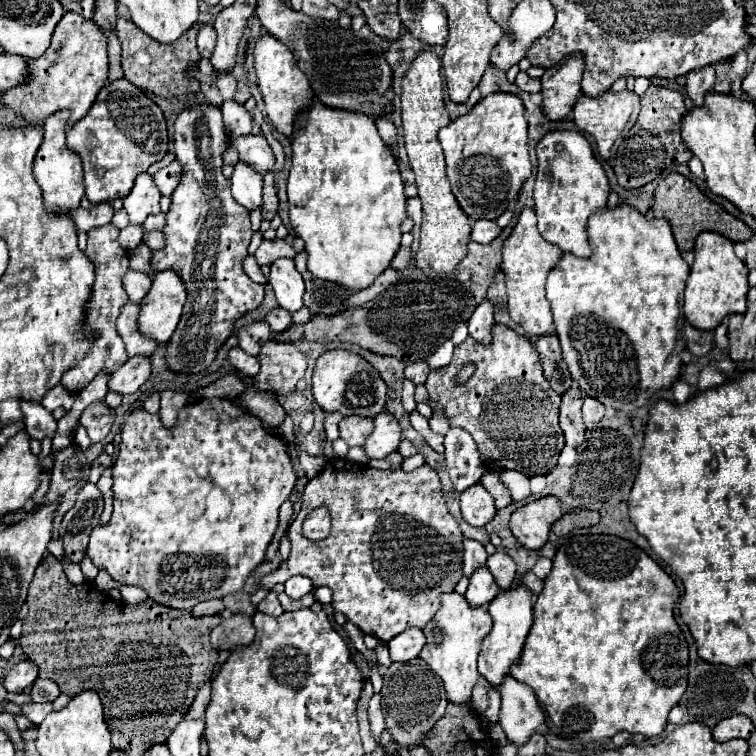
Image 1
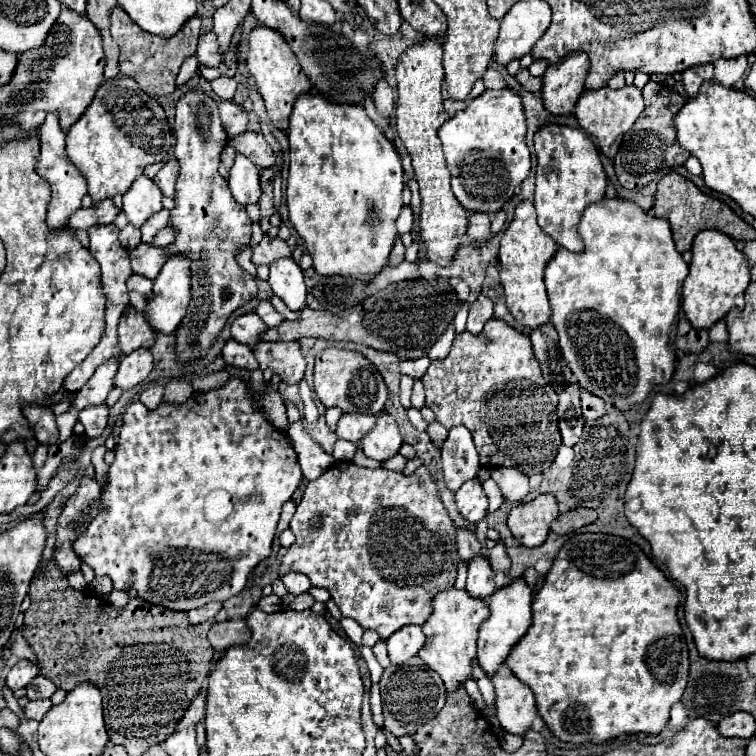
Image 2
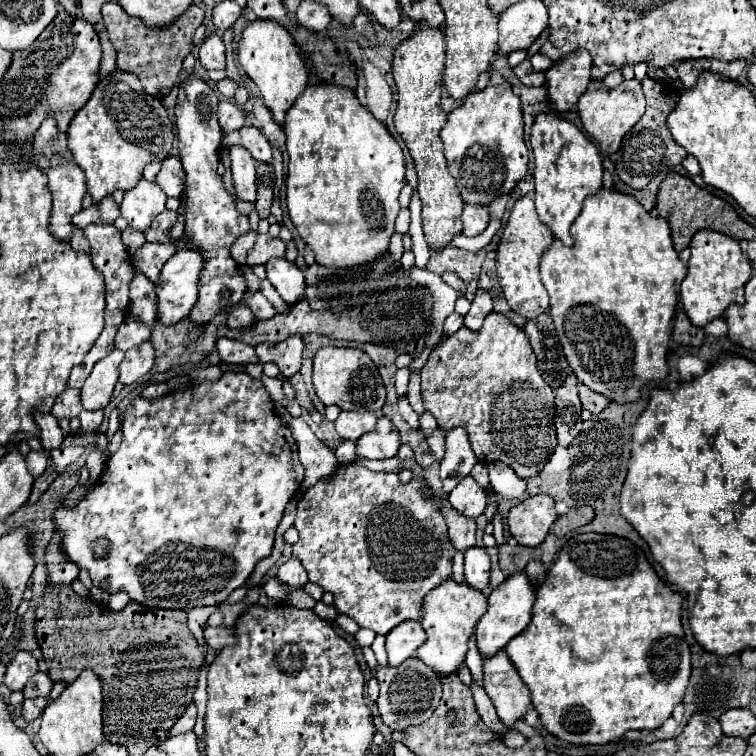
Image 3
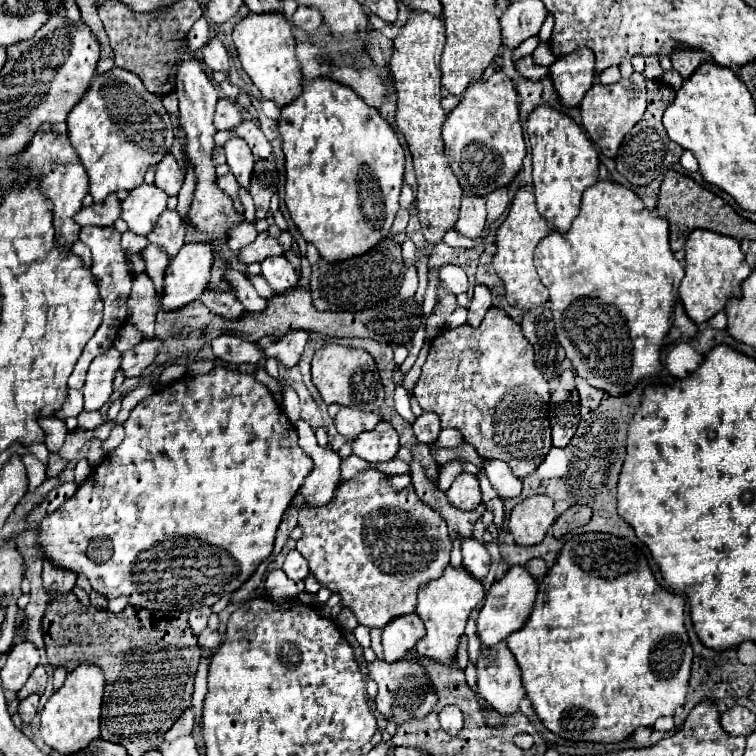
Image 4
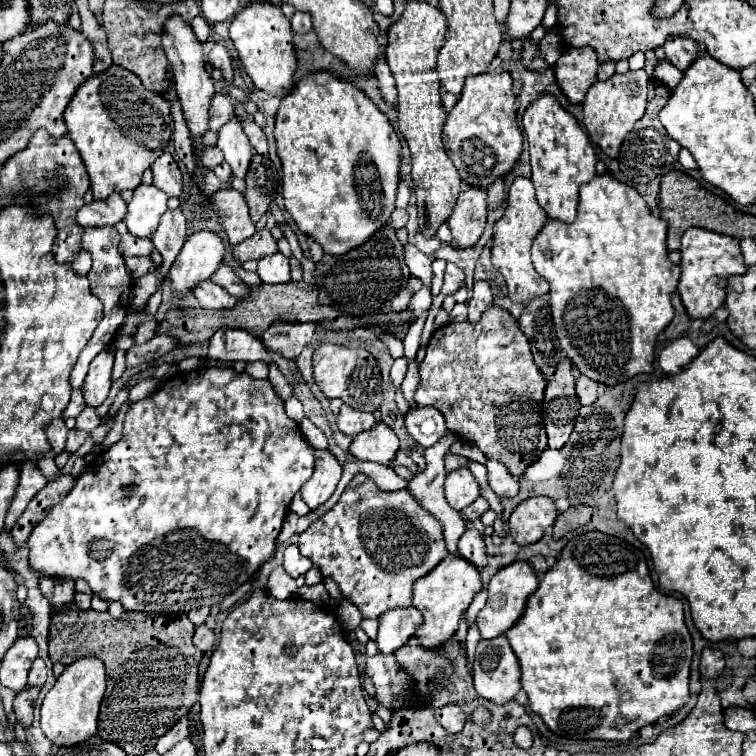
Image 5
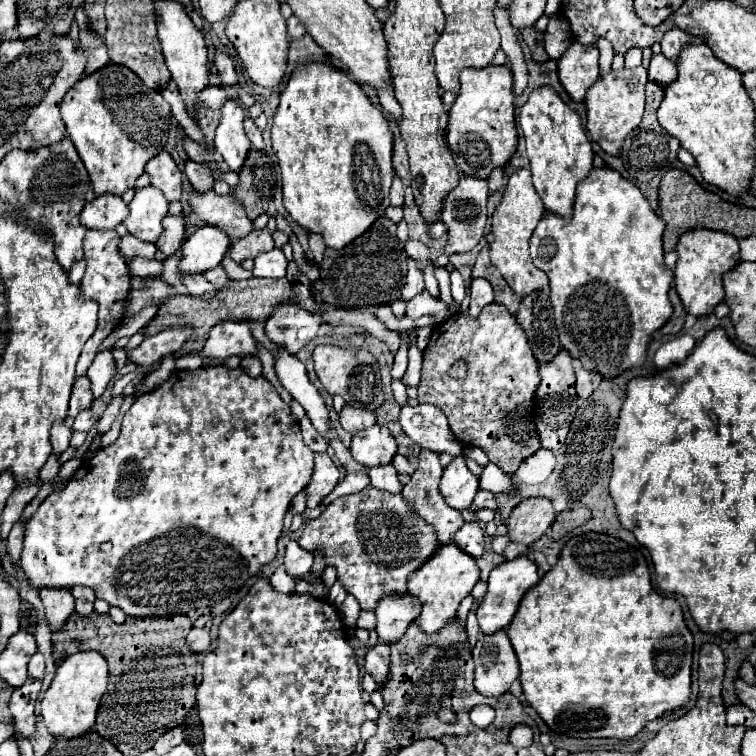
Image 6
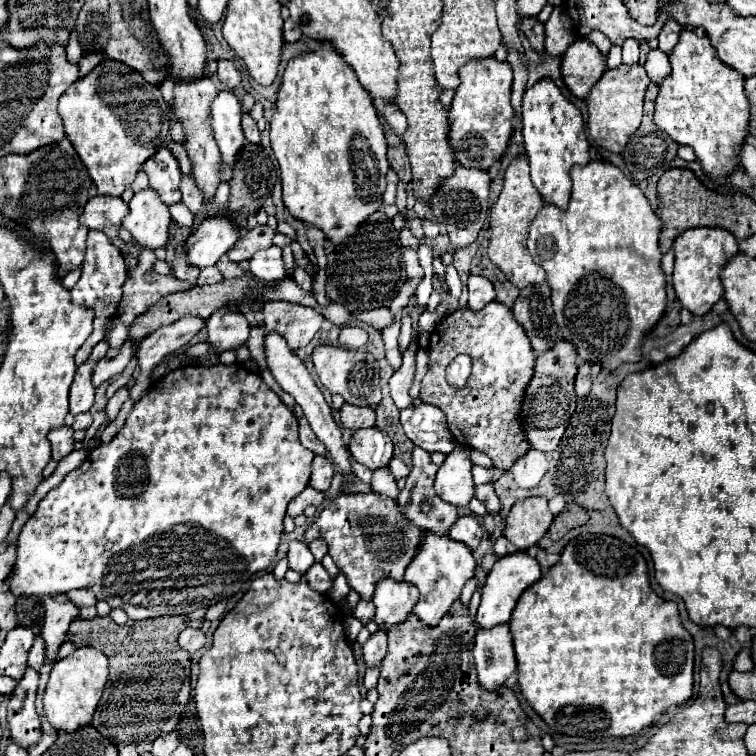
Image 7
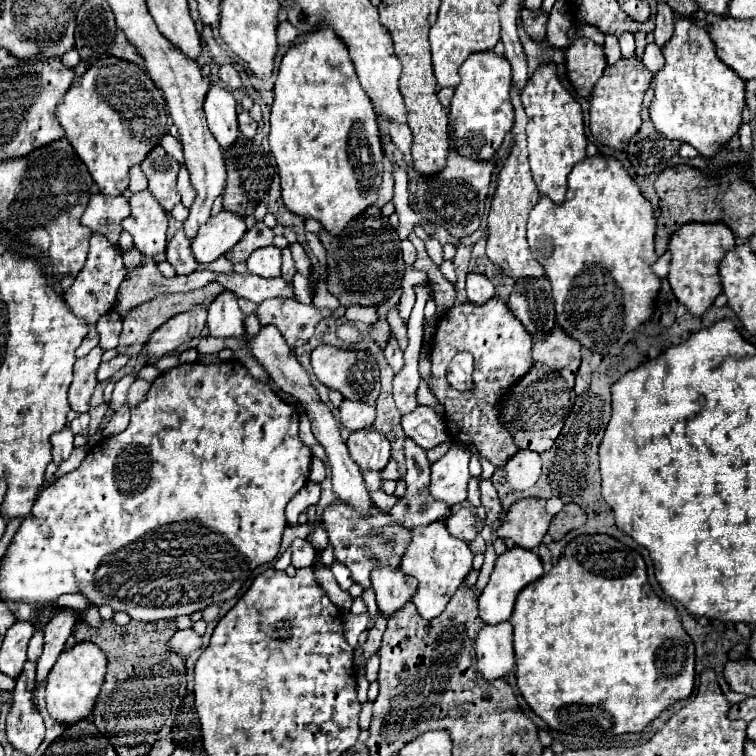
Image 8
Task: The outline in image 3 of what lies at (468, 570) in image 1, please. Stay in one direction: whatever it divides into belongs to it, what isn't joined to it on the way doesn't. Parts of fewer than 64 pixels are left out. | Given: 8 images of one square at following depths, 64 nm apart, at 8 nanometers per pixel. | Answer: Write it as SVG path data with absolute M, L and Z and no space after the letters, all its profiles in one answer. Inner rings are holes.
M428 484L422 486L422 492L428 496L428 500L432 500L440 508L440 512L442 512L446 524L448 524L448 536L450 536L454 548L466 550L470 546L476 546L476 540L474 540L476 520L456 512L456 508L452 508L446 498L440 498L438 494L434 494L434 490Z

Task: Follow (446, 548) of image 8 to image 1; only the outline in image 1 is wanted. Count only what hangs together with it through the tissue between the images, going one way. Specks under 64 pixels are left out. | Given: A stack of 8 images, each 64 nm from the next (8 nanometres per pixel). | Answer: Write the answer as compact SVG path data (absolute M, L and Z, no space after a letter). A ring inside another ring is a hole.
M448 592L442 596L442 608L424 628L426 644L420 652L420 658L442 678L446 696L454 704L470 704L472 686L478 682L476 658L480 652L482 638L490 632L492 620L486 608L472 608L458 592Z

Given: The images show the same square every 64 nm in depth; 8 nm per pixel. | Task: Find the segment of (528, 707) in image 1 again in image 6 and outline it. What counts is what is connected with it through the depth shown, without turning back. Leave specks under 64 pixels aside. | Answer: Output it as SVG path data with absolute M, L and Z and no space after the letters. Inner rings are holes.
M506 630L494 632L492 636L480 636L472 656L476 662L474 686L484 696L500 696L508 692L510 684L520 674Z

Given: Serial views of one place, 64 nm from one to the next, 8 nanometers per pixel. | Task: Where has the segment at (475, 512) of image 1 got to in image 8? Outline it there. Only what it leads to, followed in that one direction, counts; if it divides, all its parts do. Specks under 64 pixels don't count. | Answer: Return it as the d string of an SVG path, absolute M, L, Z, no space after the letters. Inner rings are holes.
M452 444L452 448L436 462L432 462L430 494L434 500L446 502L448 506L466 500L466 484L470 478L468 460L472 450L464 444Z

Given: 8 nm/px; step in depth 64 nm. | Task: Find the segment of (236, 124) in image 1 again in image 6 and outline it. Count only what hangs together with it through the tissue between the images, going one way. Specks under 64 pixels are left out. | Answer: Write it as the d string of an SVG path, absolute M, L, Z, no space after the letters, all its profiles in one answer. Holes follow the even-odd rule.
M208 86L198 94L198 100L194 106L194 110L196 110L194 122L204 132L204 142L200 142L204 146L204 150L214 150L212 136L218 126L218 108L224 104L226 98L236 98L236 96L238 96L236 86L224 86L224 88Z

